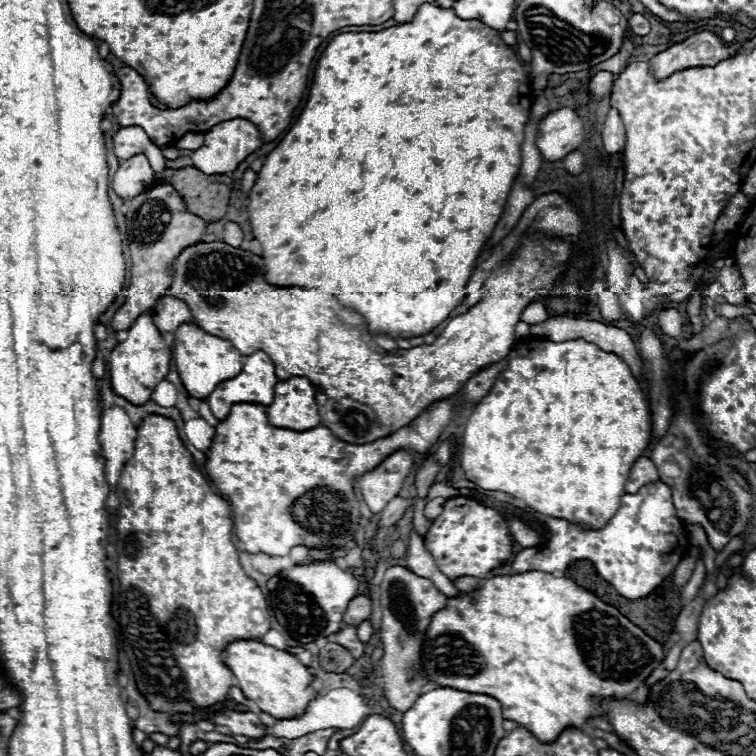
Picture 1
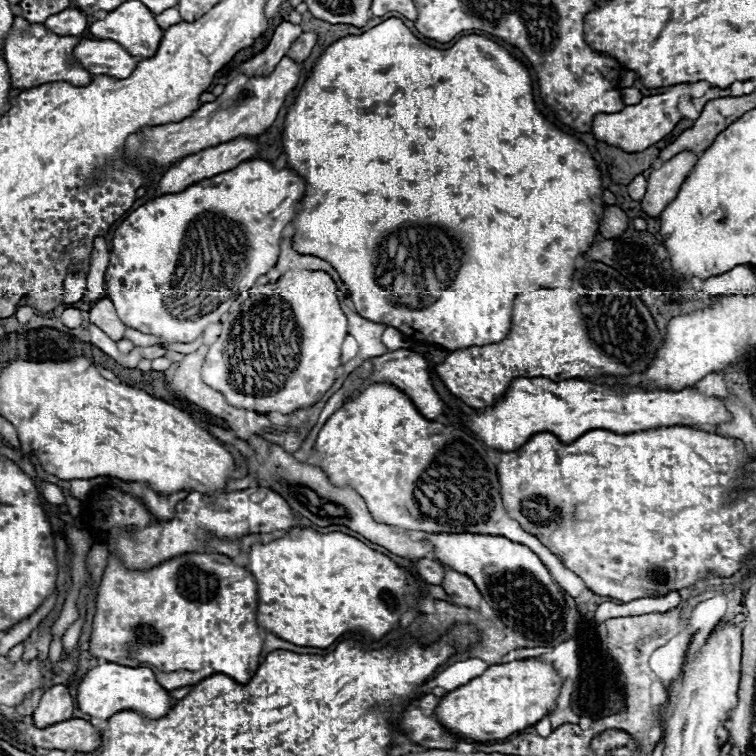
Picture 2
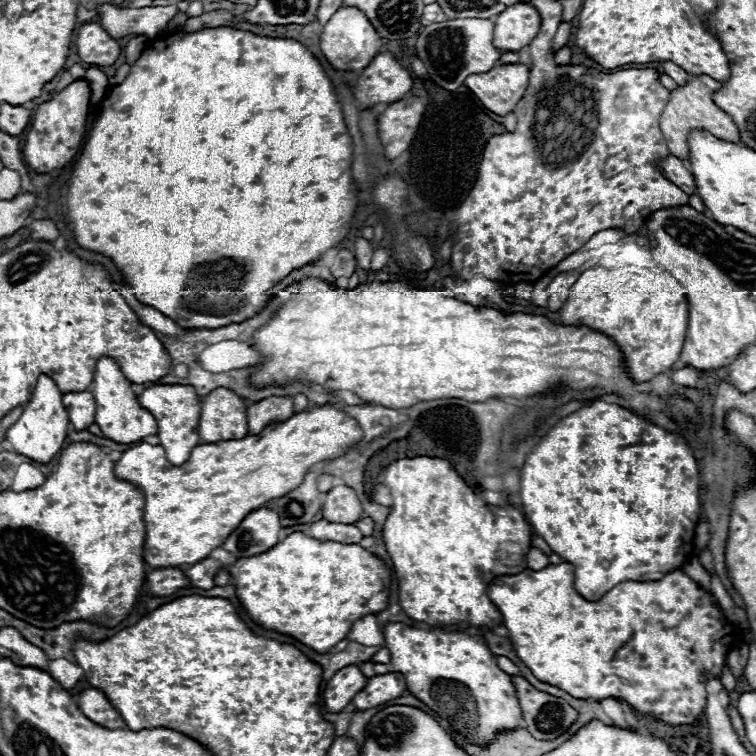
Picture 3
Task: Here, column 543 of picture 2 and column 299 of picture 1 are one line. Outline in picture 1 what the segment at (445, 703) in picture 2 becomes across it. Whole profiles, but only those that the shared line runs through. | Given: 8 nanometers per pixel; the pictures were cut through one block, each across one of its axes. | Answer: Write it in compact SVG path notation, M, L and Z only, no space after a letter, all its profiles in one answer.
M236 640L226 646L226 650L222 652L222 660L234 672L236 686L244 692L244 696L256 702L262 712L274 718L302 716L304 708L308 708L308 704L318 696L312 686L316 676L290 652L276 650L258 640Z

